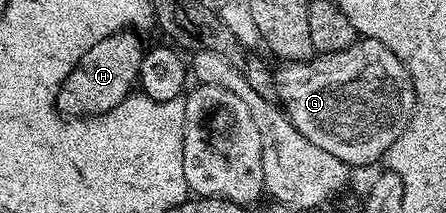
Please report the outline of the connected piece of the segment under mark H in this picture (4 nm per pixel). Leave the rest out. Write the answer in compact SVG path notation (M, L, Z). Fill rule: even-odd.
M136 33L112 34L92 46L63 80L57 93L57 109L66 116L86 116L107 113L124 98L134 93L145 50Z

